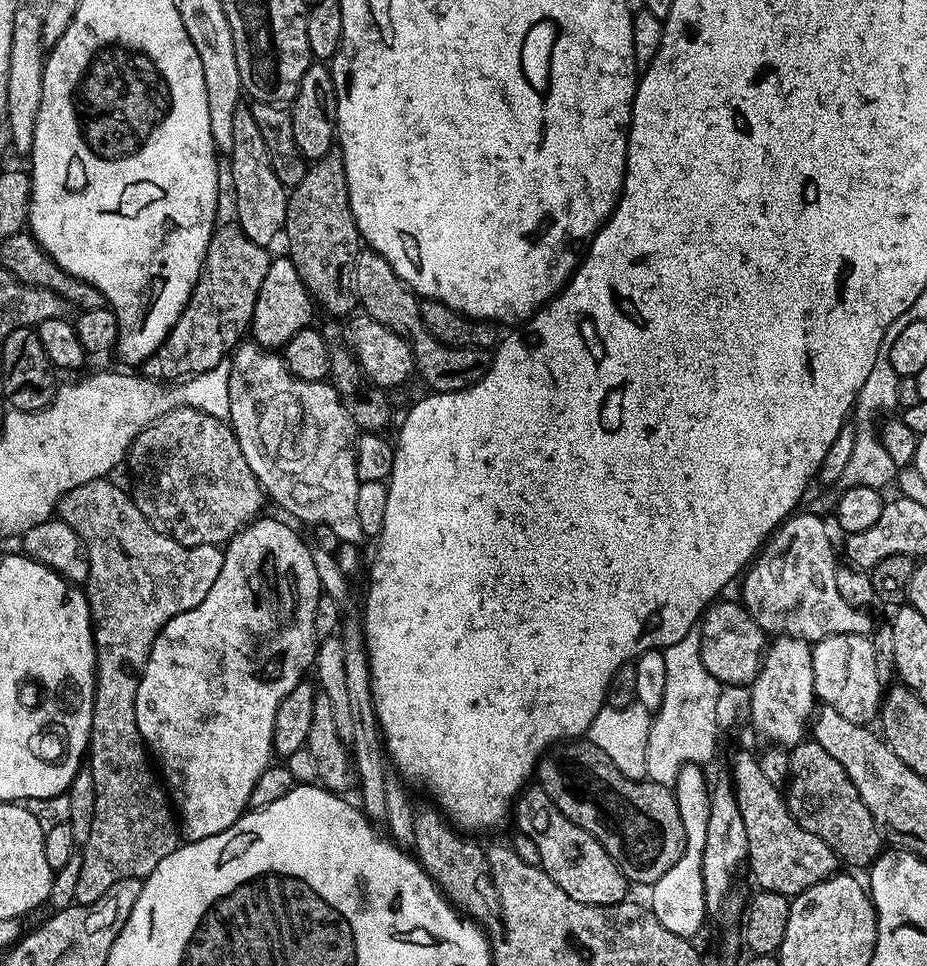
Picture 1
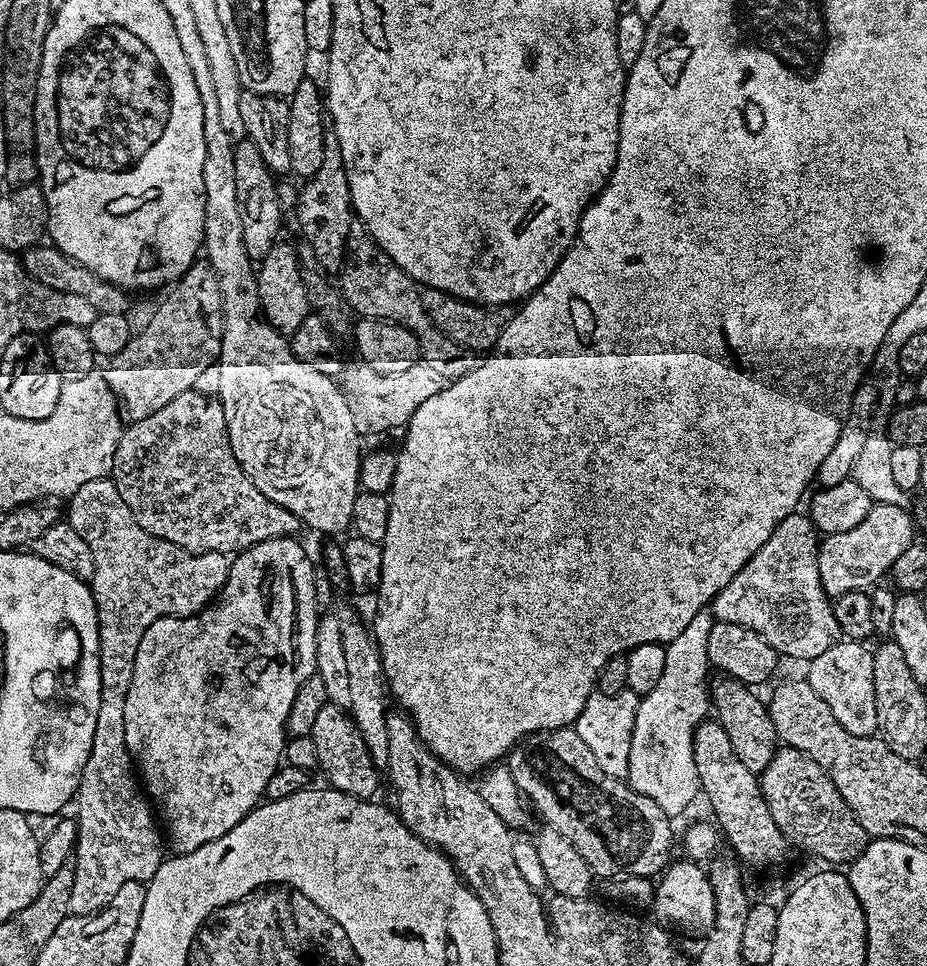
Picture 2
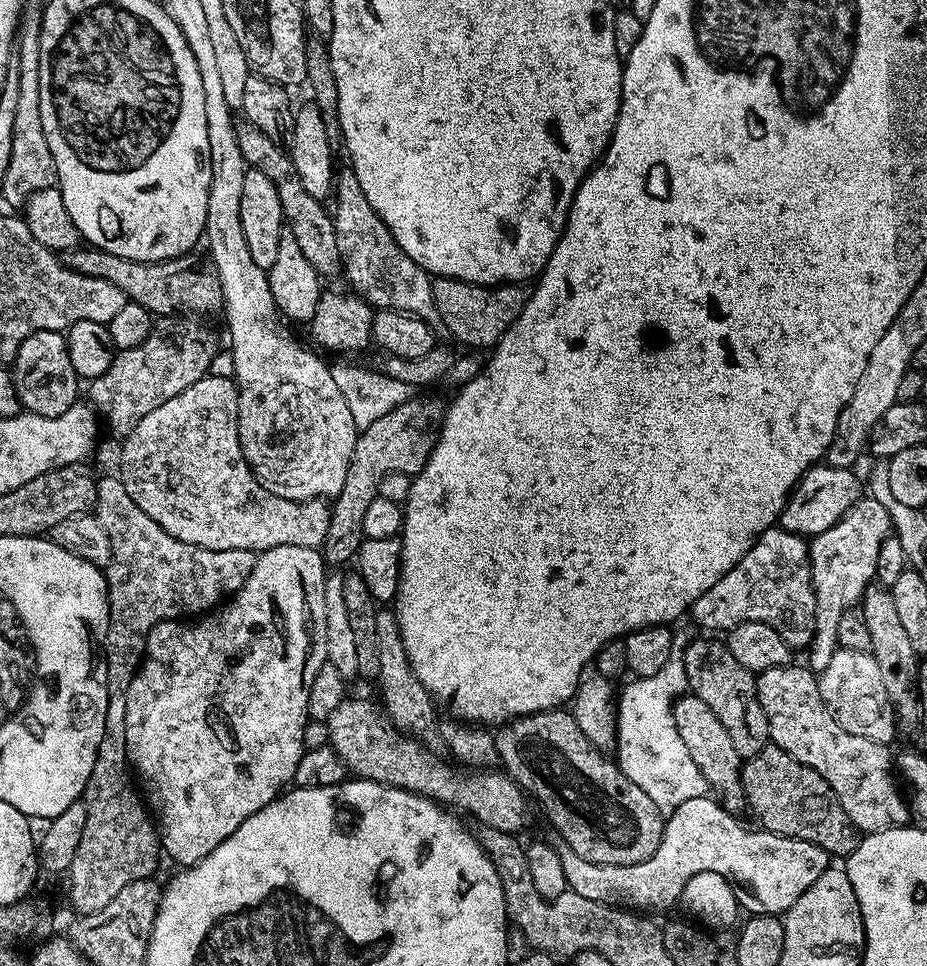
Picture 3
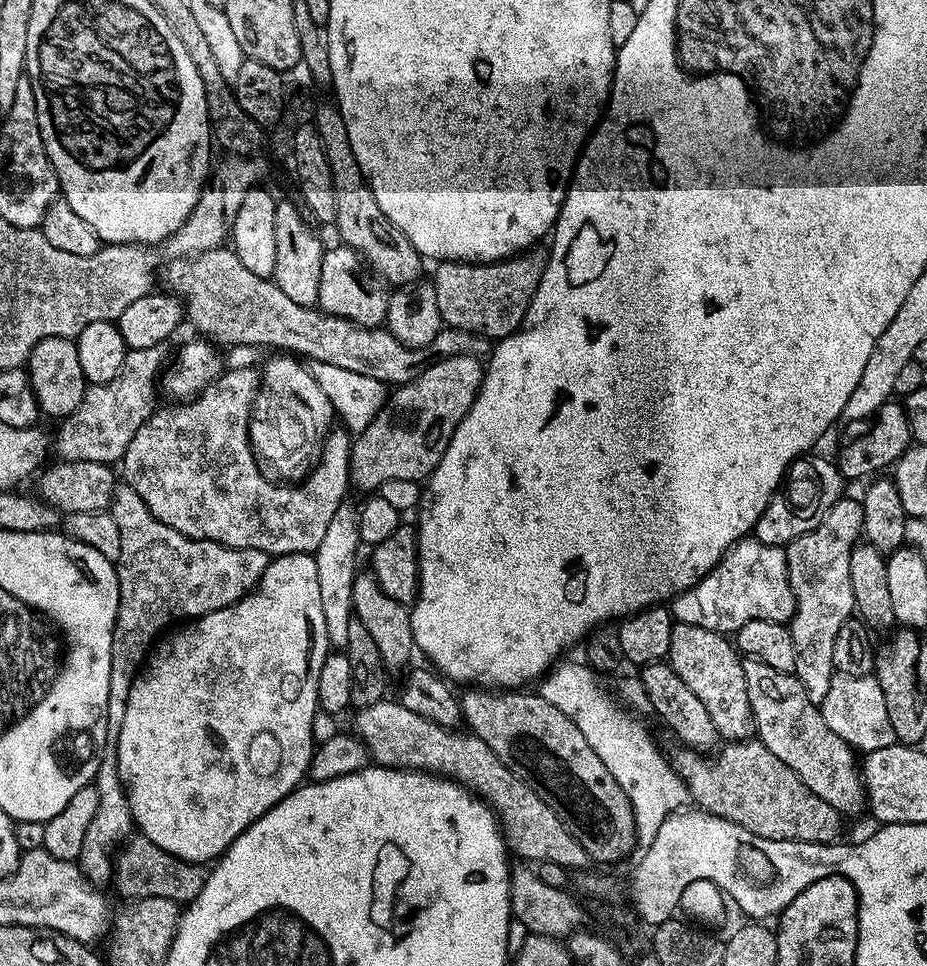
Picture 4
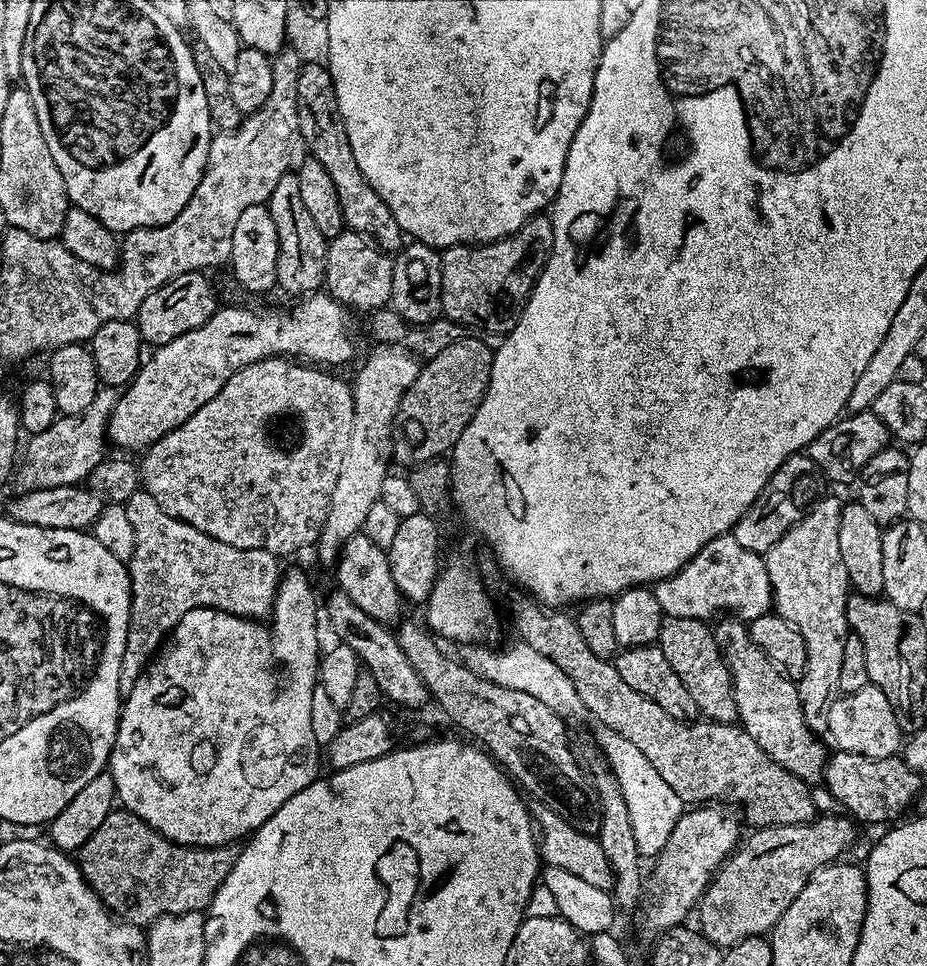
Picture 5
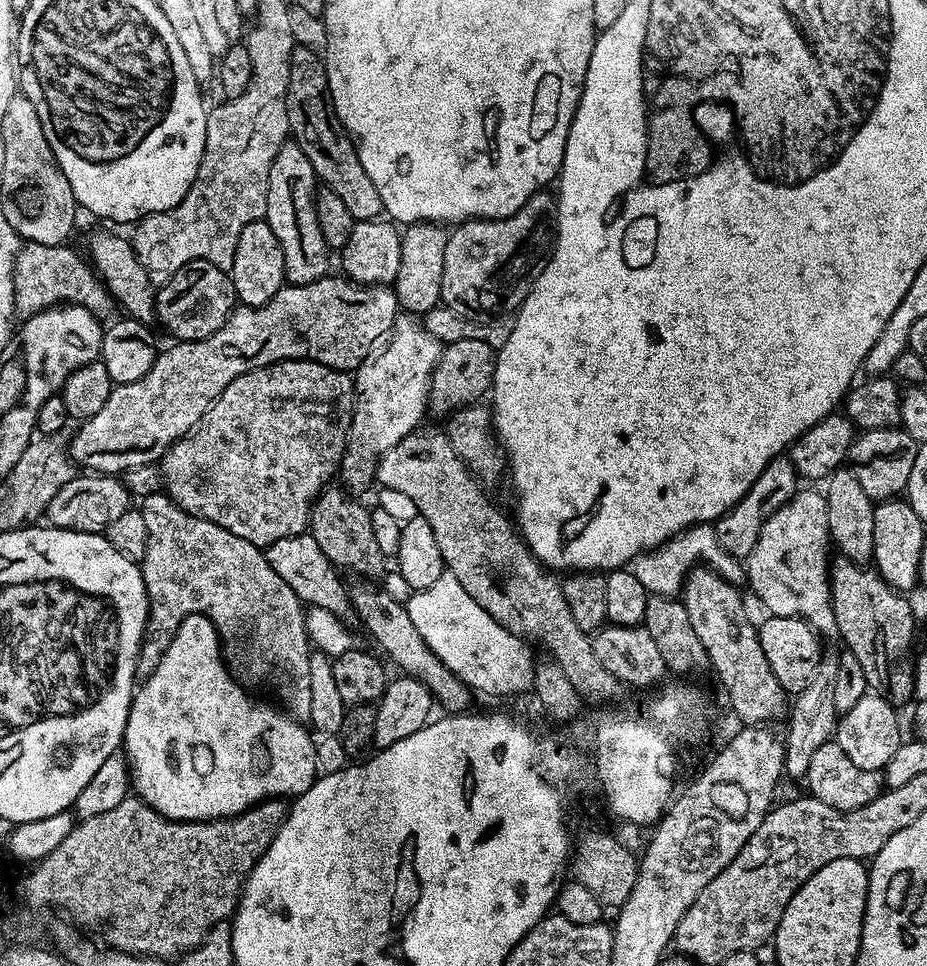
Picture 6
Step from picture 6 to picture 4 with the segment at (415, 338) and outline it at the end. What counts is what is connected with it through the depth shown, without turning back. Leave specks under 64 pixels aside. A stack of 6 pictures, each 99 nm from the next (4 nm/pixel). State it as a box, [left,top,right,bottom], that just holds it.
[314,503,360,650]

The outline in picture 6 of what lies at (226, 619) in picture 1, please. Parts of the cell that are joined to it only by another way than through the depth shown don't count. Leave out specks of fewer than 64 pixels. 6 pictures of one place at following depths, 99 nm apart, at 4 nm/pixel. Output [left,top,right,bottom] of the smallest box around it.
[122,614,318,820]

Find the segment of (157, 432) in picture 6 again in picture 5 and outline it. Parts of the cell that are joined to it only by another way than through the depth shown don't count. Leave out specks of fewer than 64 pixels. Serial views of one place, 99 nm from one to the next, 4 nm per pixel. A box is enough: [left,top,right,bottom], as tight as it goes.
[106,290,356,454]

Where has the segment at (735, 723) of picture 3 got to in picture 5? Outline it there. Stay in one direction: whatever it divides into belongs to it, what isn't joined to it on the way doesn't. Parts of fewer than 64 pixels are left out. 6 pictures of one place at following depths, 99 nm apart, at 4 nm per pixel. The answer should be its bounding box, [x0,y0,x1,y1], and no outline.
[657,616,738,723]

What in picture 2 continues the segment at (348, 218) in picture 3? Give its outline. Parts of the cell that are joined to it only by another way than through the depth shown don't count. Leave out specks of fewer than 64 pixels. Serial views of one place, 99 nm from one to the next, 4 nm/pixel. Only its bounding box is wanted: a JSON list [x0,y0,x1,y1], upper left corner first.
[338,230,478,382]

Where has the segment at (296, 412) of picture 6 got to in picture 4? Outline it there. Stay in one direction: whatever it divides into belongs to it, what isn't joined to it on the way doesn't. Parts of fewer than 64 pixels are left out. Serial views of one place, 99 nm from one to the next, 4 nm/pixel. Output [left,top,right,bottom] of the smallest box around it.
[122,368,353,558]

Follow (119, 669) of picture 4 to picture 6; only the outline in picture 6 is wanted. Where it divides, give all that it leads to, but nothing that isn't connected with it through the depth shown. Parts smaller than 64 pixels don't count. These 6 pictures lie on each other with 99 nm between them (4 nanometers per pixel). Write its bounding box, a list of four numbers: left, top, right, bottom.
[136,491,312,722]

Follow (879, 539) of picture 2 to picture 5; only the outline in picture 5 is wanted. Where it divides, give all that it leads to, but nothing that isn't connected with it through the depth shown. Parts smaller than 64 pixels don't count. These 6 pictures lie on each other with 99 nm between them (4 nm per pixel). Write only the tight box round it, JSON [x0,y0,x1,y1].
[763,495,850,734]

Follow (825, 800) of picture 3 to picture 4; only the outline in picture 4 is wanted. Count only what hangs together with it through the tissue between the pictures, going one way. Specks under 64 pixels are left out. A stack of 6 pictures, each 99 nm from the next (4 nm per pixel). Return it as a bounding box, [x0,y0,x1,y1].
[671,738,841,843]

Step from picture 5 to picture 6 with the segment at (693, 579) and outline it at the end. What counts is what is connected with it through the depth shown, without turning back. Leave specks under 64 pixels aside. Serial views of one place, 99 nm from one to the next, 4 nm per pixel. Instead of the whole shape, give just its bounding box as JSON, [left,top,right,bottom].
[630,524,742,597]

